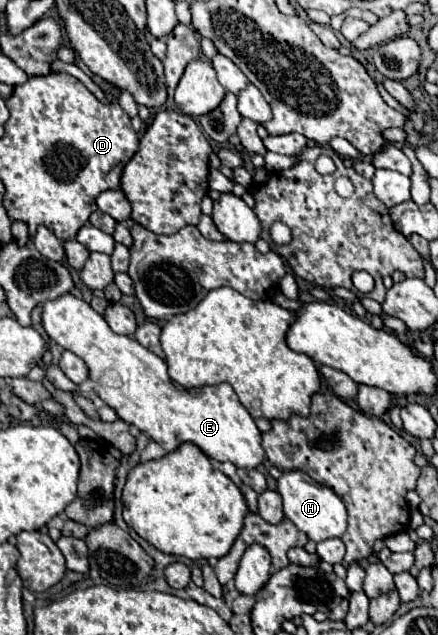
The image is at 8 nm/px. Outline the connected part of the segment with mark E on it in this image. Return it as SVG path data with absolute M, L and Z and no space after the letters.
M67 293L59 299L47 301L43 305L43 327L51 341L59 343L63 349L73 351L77 357L81 357L89 369L89 379L95 383L95 393L117 411L117 415L125 421L141 429L145 435L149 435L155 443L159 443L165 451L175 451L181 443L191 441L195 443L207 457L215 461L231 461L235 467L243 469L255 469L263 463L265 451L261 447L261 431L255 427L253 417L249 411L239 403L239 397L235 395L233 387L229 383L209 385L201 387L197 391L181 389L173 383L173 379L167 373L167 363L139 345L133 337L117 335L107 325L105 317L99 315L89 303L83 299Z

